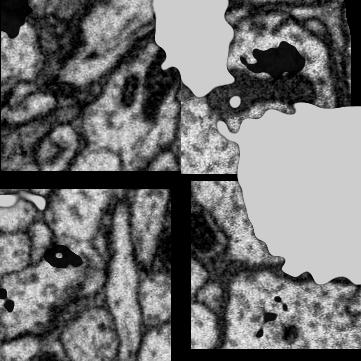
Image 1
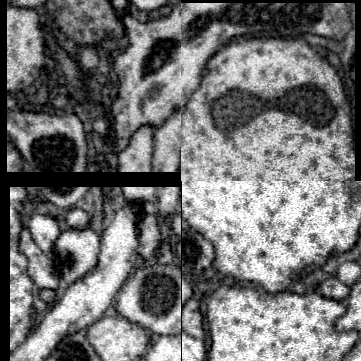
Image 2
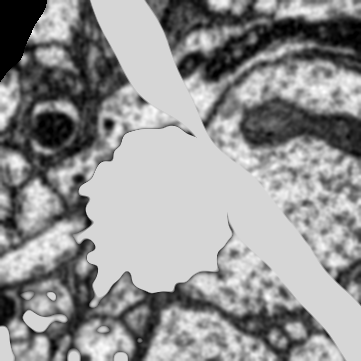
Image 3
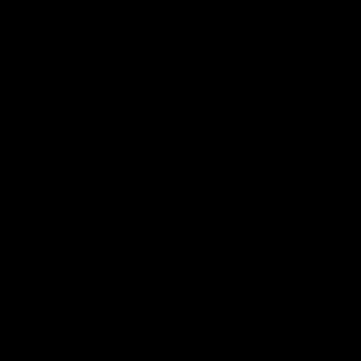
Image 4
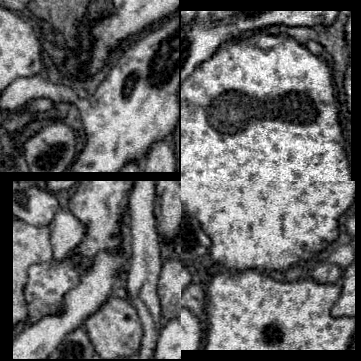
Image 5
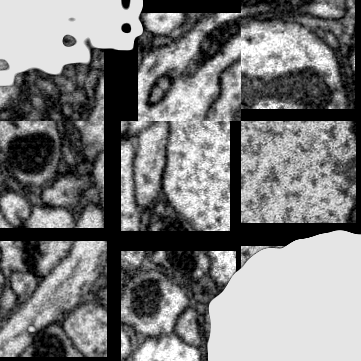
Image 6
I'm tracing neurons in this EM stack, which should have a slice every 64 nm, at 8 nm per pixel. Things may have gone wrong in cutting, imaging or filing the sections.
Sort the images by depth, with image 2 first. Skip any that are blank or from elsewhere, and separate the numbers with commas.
2, 6, 3, 5, 1

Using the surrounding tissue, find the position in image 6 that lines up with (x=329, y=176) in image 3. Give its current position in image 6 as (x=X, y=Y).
(x=300, y=126)

